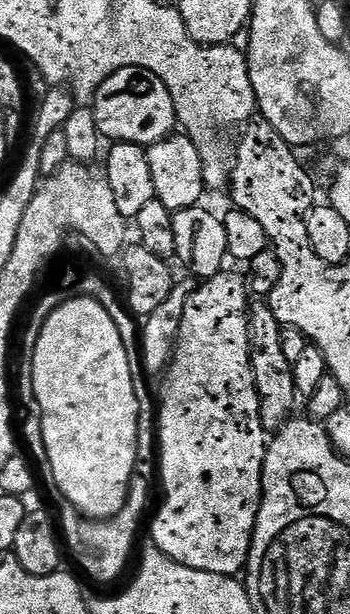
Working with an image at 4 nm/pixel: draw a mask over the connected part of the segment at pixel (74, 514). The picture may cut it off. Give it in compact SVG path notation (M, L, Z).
M139 473L131 480L126 505L112 519L88 519L68 499L58 500L57 523L61 528L66 550L75 554L76 561L83 566L83 571L89 578L96 579L99 583L111 583L122 577L123 570L131 559L131 550L135 547L135 538L139 535L139 526L143 523L143 514L147 511L150 499L151 483L143 473Z

